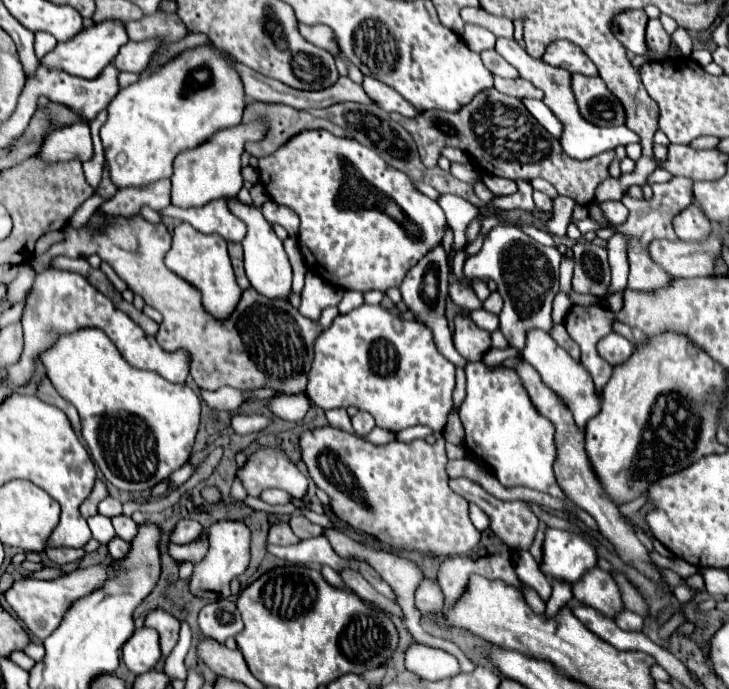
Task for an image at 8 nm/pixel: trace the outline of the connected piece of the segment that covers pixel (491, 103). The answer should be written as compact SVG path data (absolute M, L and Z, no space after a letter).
M496 88L476 94L476 100L472 100L472 104L466 104L464 108L460 108L460 112L454 114L436 110L422 112L414 118L406 118L398 112L392 112L390 116L412 134L414 142L418 144L420 158L428 168L434 168L438 164L442 148L452 146L468 152L468 156L476 160L478 168L488 174L526 182L544 178L554 184L558 194L570 196L582 206L590 204L594 200L594 190L610 178L608 166L616 158L614 150L602 152L588 160L570 158L562 150L560 142L548 130L544 130L538 120L532 118L532 114L524 108L524 104L520 104L518 98L506 96Z

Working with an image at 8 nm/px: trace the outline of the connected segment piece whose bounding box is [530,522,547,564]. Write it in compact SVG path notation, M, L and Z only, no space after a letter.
M539 522L534 542L530 547L530 553L534 556L534 559L538 564L540 564L540 560L542 560L542 544L544 541L544 532L546 528L547 526L544 523Z

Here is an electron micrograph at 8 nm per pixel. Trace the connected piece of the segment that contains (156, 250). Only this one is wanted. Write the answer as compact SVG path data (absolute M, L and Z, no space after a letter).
M140 218L140 220L128 220L128 224L118 224L116 228L108 228L108 232L88 232L88 228L80 228L80 230L64 228L62 234L64 234L62 242L54 244L42 256L36 256L34 270L36 272L46 270L48 262L60 254L70 256L70 258L98 254L104 262L108 262L116 270L116 274L128 284L128 288L132 292L138 292L146 304L154 306L162 314L164 320L162 320L160 330L156 334L158 344L164 350L184 348L192 354L190 376L194 378L194 382L200 388L218 390L222 386L232 386L240 392L256 392L260 388L270 388L278 394L302 394L306 390L308 372L310 372L312 360L314 360L314 342L320 336L322 328L318 322L302 316L298 312L298 308L294 308L288 300L282 300L282 298L270 300L270 298L262 296L260 292L256 292L254 288L248 288L242 292L242 298L240 298L238 306L234 308L234 312L228 318L218 320L204 310L200 292L192 284L188 284L186 280L182 280L180 276L176 276L172 270L166 268L164 256L170 250L172 236L168 234L164 224L150 224L148 220Z

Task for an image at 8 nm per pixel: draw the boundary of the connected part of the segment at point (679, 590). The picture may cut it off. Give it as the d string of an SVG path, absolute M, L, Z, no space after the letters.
M685 584L674 588L673 595L681 604L685 604L691 601L696 594L687 584Z

